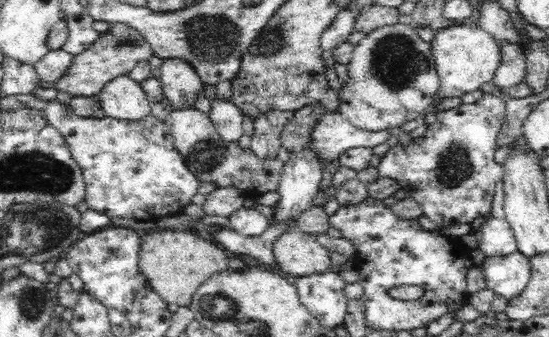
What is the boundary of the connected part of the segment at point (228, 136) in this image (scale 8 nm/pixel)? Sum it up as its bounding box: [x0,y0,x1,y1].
[209,97,244,143]

